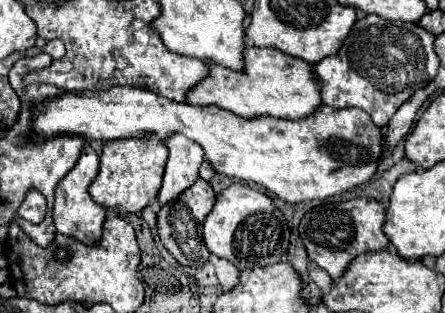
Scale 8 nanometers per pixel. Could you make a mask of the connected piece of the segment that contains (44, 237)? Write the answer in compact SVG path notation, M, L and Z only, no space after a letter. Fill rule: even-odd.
M47 213L45 219L43 219L39 225L25 223L25 221L23 221L23 231L29 235L29 239L31 239L35 245L39 245L39 247L47 247L47 245L51 245L53 237L55 237L55 229L53 229L51 213Z

